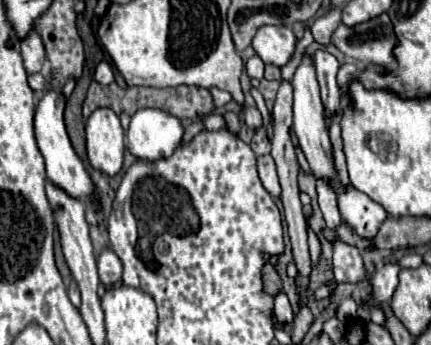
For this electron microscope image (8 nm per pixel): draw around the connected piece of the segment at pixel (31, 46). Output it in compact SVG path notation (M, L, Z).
M32 30L32 32L28 34L28 38L20 42L20 46L22 46L24 68L28 70L28 74L40 72L42 62L44 62L44 46L42 46L42 40L38 38L38 32Z

